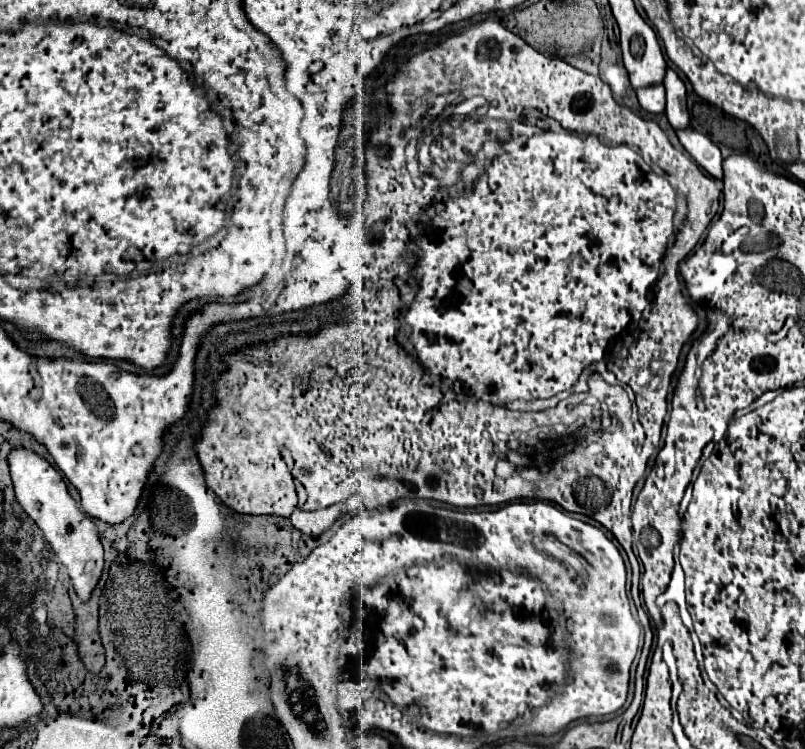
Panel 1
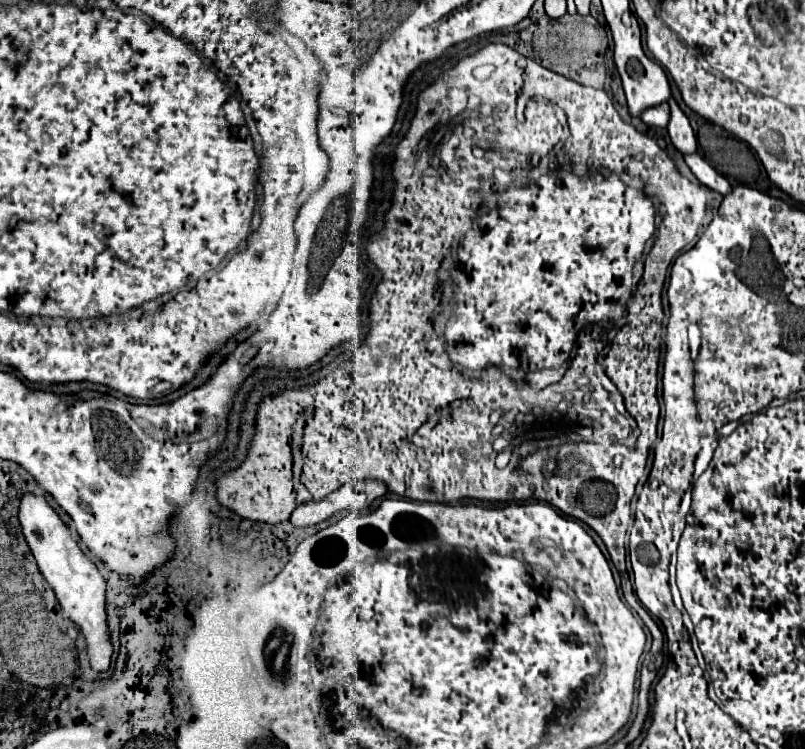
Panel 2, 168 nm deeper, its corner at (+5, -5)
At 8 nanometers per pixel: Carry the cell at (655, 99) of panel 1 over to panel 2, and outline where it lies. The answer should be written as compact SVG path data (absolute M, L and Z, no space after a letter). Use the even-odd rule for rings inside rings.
M662 103L660 107L650 107L648 111L642 113L642 121L646 125L654 125L654 127L666 127L670 121L670 105Z

